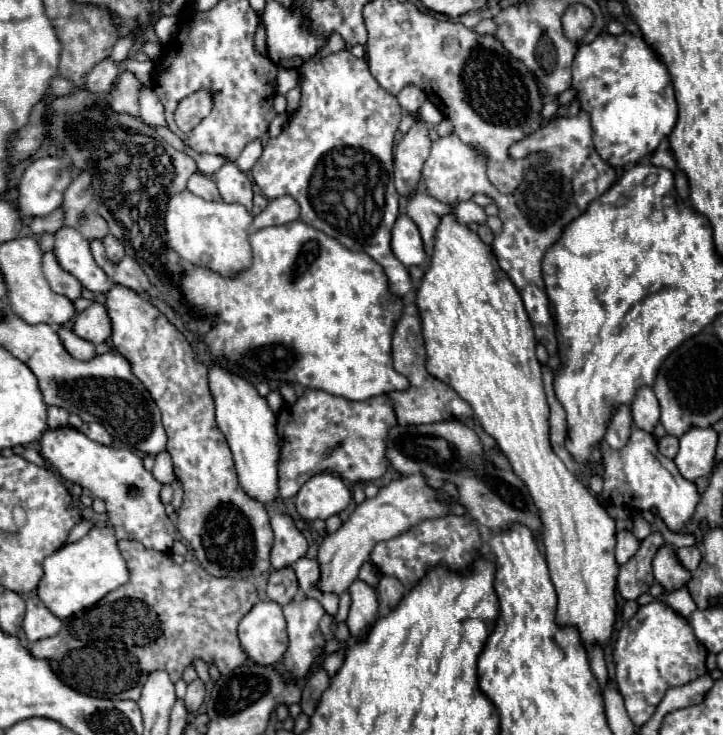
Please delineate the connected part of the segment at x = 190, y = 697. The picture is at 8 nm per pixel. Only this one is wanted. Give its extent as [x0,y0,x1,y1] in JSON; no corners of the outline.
[185,680,205,712]

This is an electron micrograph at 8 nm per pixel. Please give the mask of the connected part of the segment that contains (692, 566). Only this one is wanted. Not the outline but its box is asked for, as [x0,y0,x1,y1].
[675,546,701,572]

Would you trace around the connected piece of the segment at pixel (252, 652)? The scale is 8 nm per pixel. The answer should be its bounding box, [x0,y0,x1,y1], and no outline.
[239,600,287,666]

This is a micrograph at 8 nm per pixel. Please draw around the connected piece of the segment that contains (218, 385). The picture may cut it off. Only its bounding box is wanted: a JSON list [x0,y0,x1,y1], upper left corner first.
[209,362,279,502]

